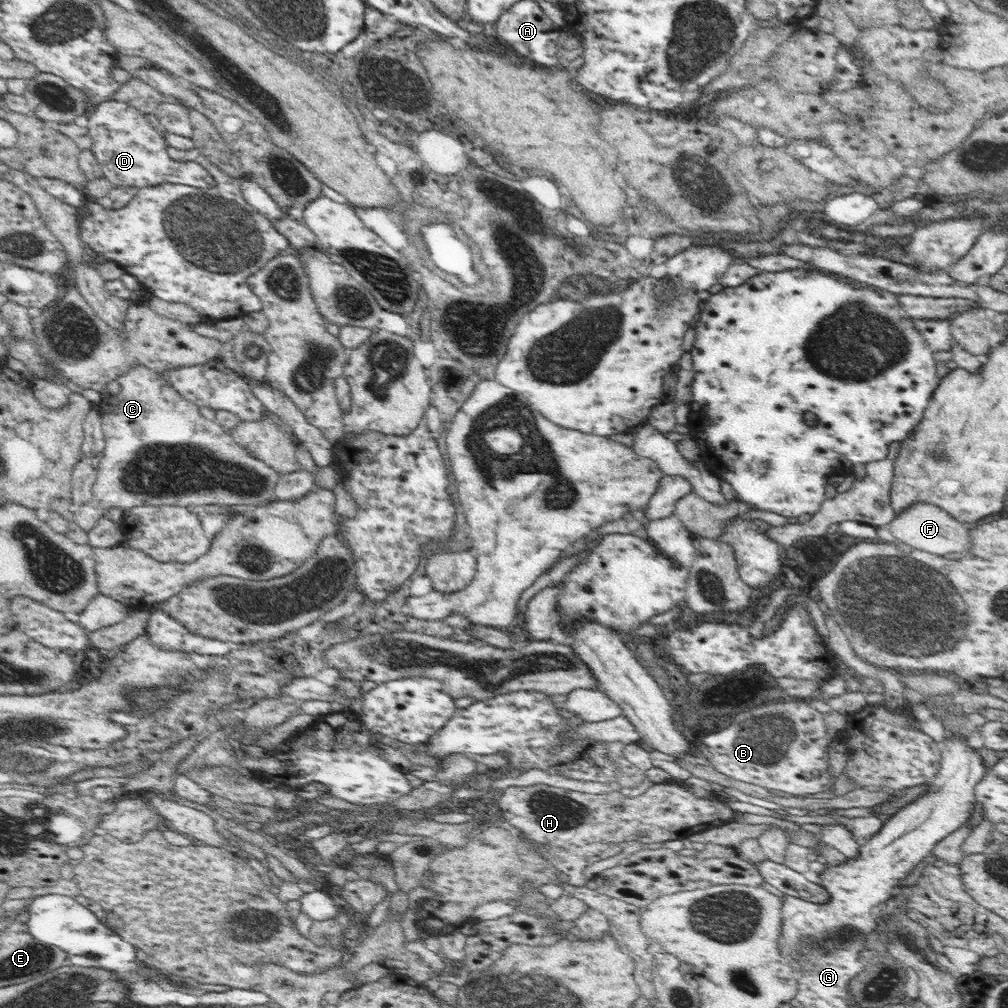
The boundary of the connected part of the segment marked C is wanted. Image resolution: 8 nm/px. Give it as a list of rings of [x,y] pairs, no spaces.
[[[134,364],[128,372],[124,375],[116,378],[118,380],[120,387],[120,392],[115,396],[108,396],[103,398],[103,400],[96,405],[102,417],[102,429],[105,437],[105,448],[100,452],[98,458],[99,463],[99,472],[92,486],[92,498],[86,504],[81,504],[76,507],[73,512],[74,522],[80,526],[85,532],[94,530],[98,520],[104,517],[103,513],[108,508],[122,508],[125,512],[130,510],[133,506],[140,505],[150,505],[150,506],[160,506],[160,505],[172,505],[172,506],[183,506],[189,507],[196,510],[201,510],[204,504],[217,504],[217,505],[264,505],[272,501],[272,498],[275,496],[275,488],[280,478],[279,473],[276,470],[273,470],[268,464],[265,464],[262,460],[258,458],[253,458],[248,449],[242,448],[238,445],[231,434],[224,428],[222,425],[216,421],[210,421],[208,418],[200,415],[200,408],[188,401],[186,398],[183,398],[177,390],[166,380],[163,374],[154,372],[150,368],[144,368],[143,364]]]

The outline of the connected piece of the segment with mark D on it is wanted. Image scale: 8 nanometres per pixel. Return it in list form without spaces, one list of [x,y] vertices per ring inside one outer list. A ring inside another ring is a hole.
[[[112,98],[95,106],[95,110],[88,115],[89,134],[92,139],[90,150],[96,155],[100,163],[103,176],[112,183],[112,187],[136,187],[156,186],[169,182],[170,184],[184,184],[198,189],[207,189],[216,186],[214,177],[198,162],[178,162],[168,155],[167,142],[162,134],[159,134],[146,120],[146,115],[140,110],[130,106],[126,102]]]

